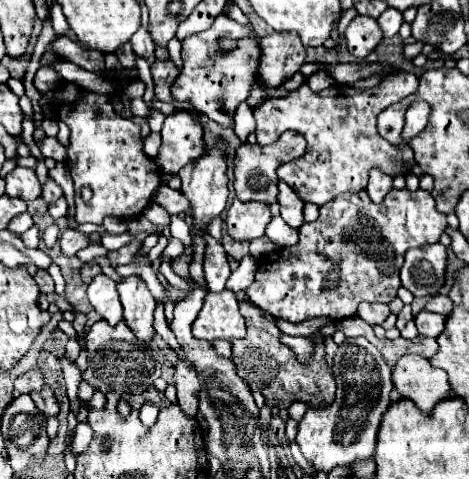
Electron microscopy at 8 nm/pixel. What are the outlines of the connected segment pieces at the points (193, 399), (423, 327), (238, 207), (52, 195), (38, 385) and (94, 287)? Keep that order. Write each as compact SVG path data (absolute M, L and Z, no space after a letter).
M184 361L176 365L176 389L178 389L178 403L188 417L196 417L198 413L198 395L200 395L200 379L194 369L190 369Z
M420 311L416 317L416 327L420 335L428 335L428 337L438 337L444 331L444 323L446 323L446 315L440 313L432 313L432 311Z
M240 199L232 201L232 207L228 209L226 227L228 235L234 241L252 241L258 237L264 237L264 231L270 223L272 215L268 205L264 203L244 203Z
M48 175L46 183L42 185L42 199L44 199L46 203L52 203L52 201L56 201L58 197L62 197L62 187L60 187L54 179L50 179L50 175Z
M36 367L36 369L28 371L26 375L18 377L16 383L14 383L14 387L16 387L18 393L26 393L26 395L30 395L30 393L34 393L34 391L42 391L42 387L44 387L44 379L42 379L40 369Z
M106 275L94 277L92 283L88 285L88 299L90 299L92 307L96 309L96 313L104 321L112 323L112 327L122 321L122 311L120 311L120 299L118 299L116 283L110 277L106 277Z

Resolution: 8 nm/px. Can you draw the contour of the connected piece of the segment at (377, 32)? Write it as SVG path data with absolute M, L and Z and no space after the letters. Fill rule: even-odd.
M366 15L354 17L352 23L346 27L344 35L350 53L358 59L368 57L374 51L374 47L382 41L382 29L378 27L378 21Z

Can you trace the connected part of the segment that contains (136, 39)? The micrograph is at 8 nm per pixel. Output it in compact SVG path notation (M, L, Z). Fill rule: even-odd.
M140 27L140 29L132 35L130 43L132 43L132 49L134 49L134 53L136 53L138 57L144 57L148 63L154 63L154 61L156 61L156 57L154 57L156 45L152 43L152 39L150 39L150 35L148 35L148 31L146 31L144 27Z

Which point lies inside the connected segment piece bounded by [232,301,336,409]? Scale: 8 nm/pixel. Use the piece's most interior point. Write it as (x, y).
(267, 366)

